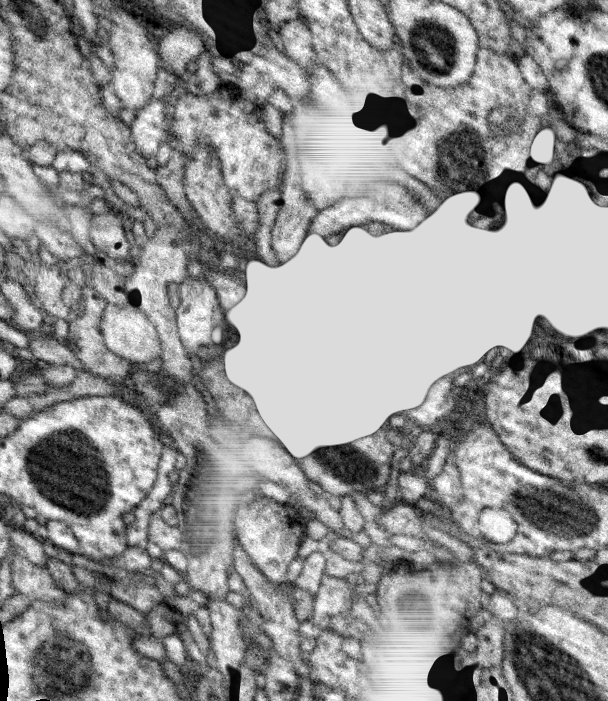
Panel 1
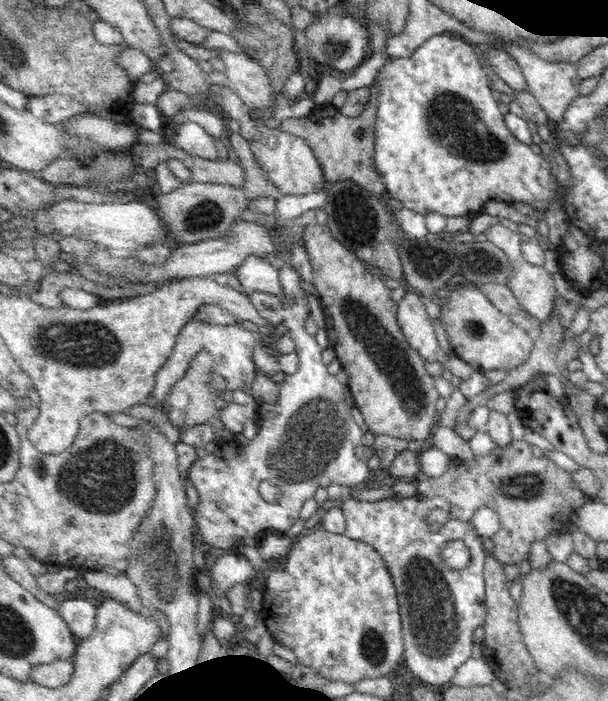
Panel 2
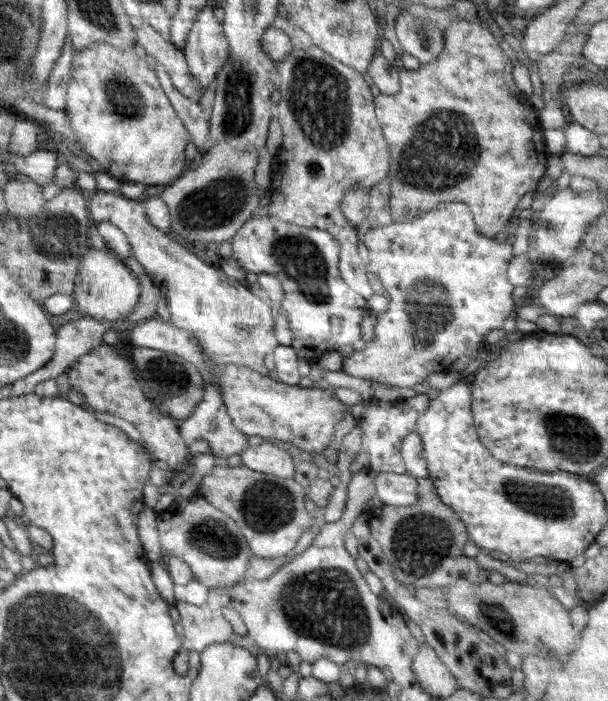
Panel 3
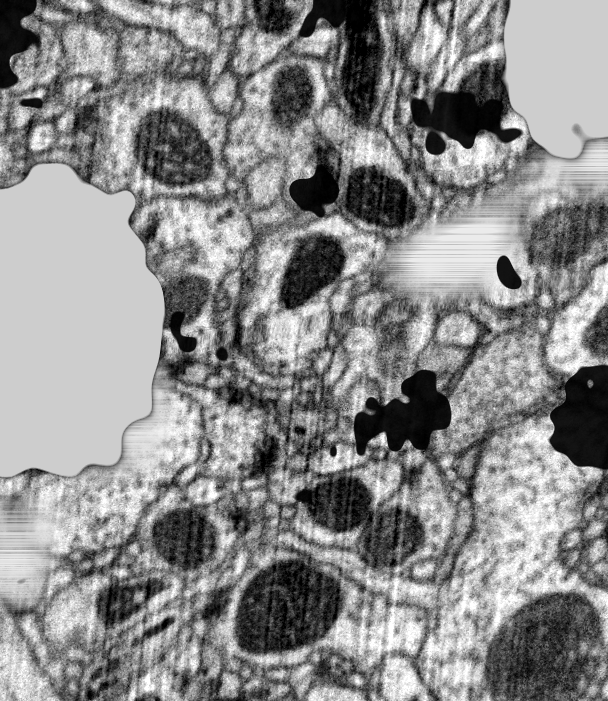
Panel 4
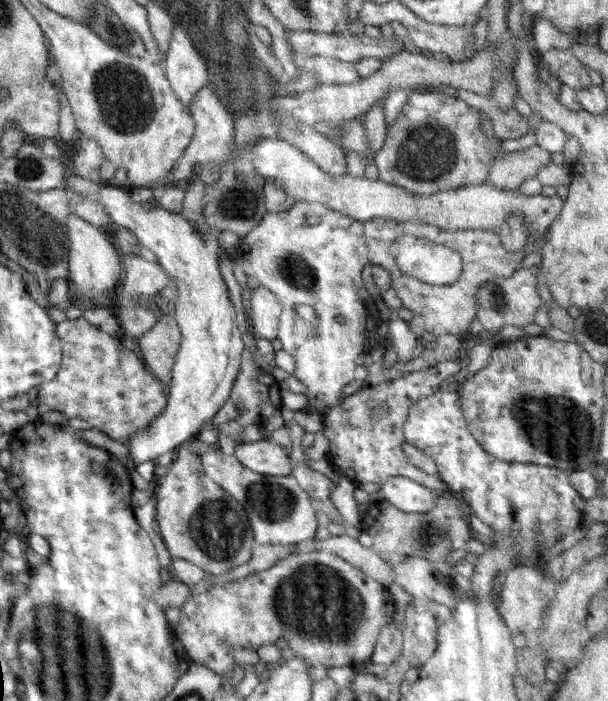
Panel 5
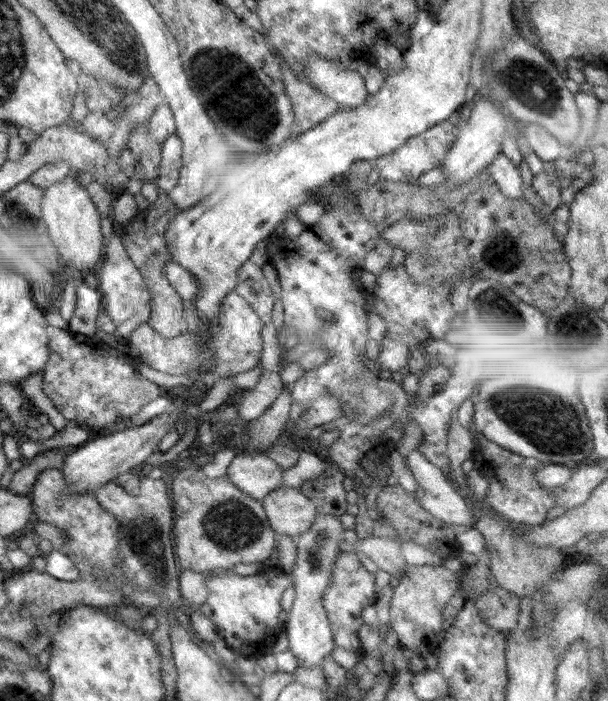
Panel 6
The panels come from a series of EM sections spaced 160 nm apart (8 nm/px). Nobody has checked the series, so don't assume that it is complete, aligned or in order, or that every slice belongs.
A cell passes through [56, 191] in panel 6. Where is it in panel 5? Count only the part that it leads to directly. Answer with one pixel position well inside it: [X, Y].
[95, 265]

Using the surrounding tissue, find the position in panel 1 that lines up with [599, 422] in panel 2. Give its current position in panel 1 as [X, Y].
[342, 653]

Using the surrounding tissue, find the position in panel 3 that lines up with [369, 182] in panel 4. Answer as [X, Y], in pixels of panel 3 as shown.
[238, 182]

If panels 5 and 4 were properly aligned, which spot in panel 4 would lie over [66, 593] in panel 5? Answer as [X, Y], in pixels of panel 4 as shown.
[541, 593]

